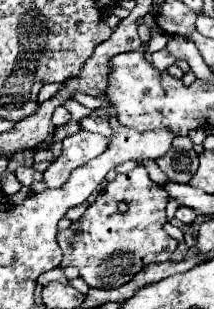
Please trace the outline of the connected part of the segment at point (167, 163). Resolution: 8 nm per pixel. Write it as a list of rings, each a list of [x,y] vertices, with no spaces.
[[[170,148],[162,158],[156,160],[156,164],[170,182],[186,184],[198,170],[198,154],[194,150]]]

